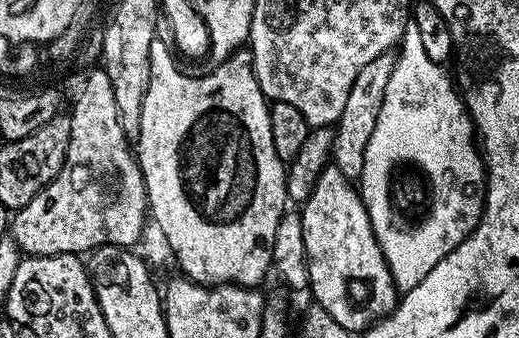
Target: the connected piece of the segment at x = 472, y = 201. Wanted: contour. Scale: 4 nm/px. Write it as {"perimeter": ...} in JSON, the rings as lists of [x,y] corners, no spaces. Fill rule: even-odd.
{"perimeter":[[[405,27],[394,74],[390,74],[386,98],[382,98],[382,114],[378,114],[378,126],[374,126],[374,134],[370,134],[366,163],[358,181],[360,197],[370,214],[392,281],[404,290],[413,288],[446,254],[453,252],[465,235],[478,226],[480,215],[484,213],[482,171],[486,165],[474,139],[474,125],[463,95],[453,77],[449,73],[447,76],[444,70],[426,58],[416,27]],[[392,160],[420,160],[420,164],[434,174],[436,186],[430,192],[432,205],[426,208],[424,224],[415,230],[404,228],[404,224],[392,216],[392,208],[388,208],[388,168],[392,168]]]}

